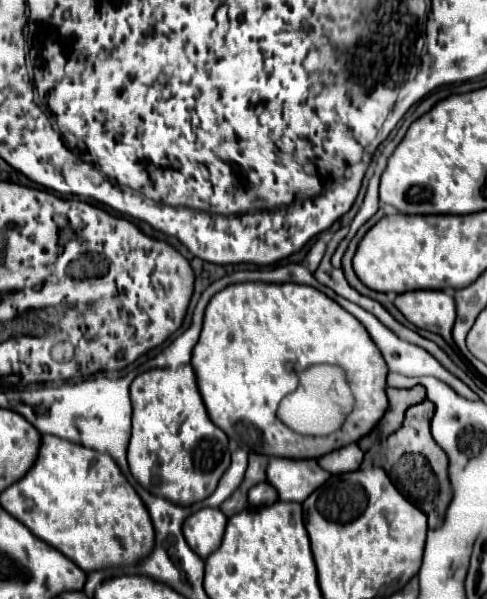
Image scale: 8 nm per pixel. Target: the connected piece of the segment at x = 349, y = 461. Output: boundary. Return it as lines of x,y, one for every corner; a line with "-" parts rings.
349,443
345,447
341,447
341,449
325,453
325,455
321,455
317,459
319,467
323,467
329,473
355,471
355,469
359,469
361,461
363,461
363,451
355,443

